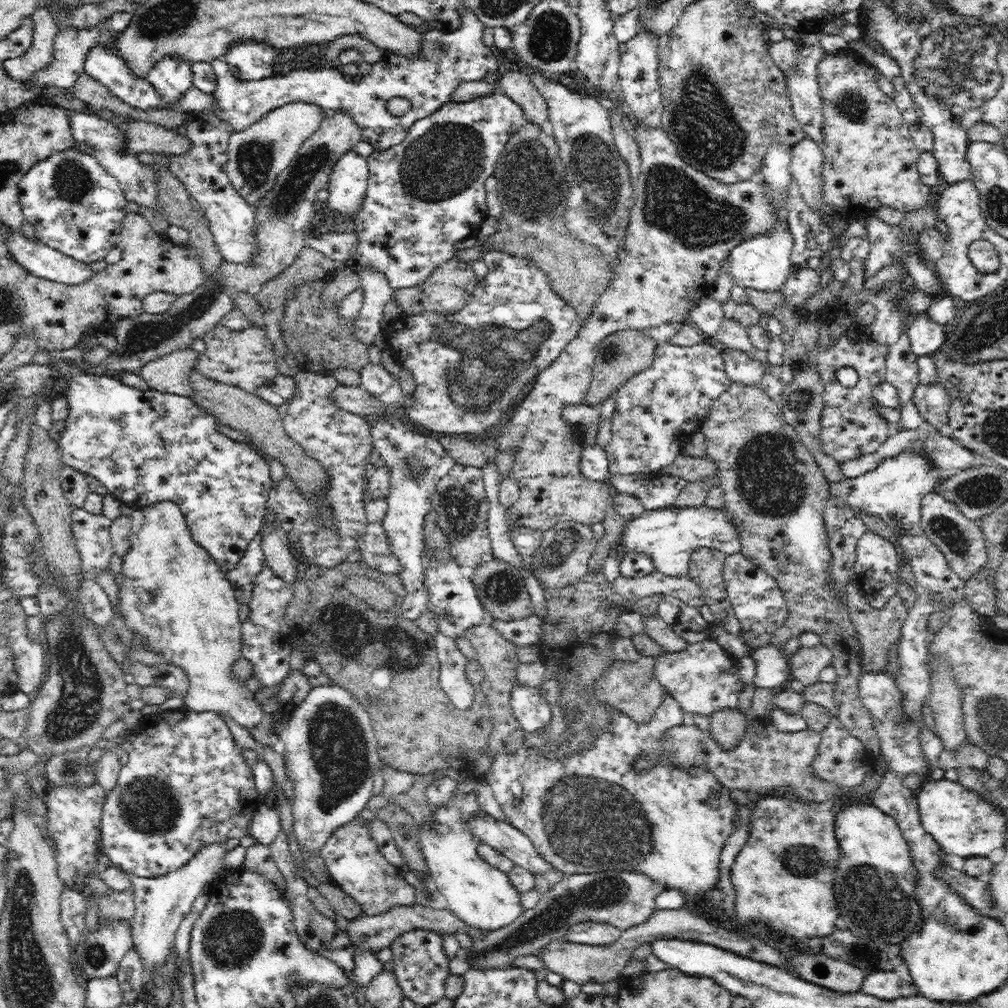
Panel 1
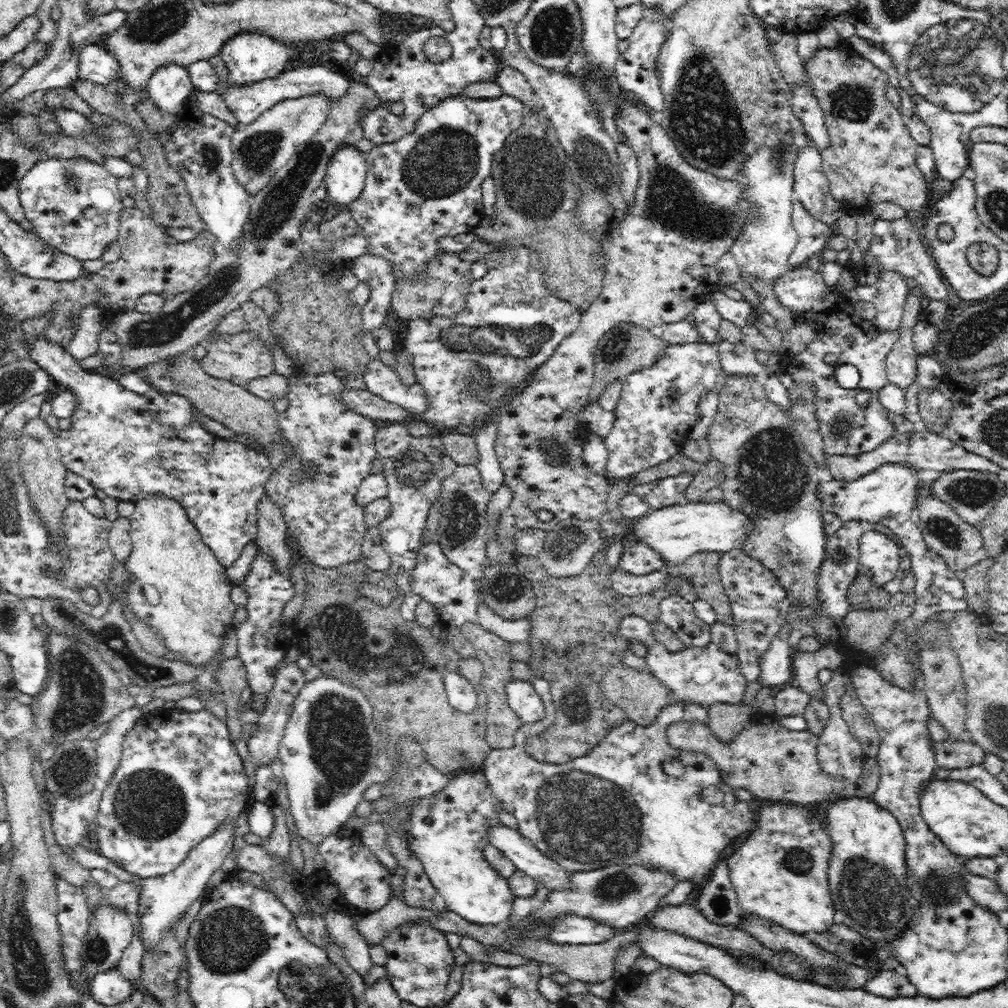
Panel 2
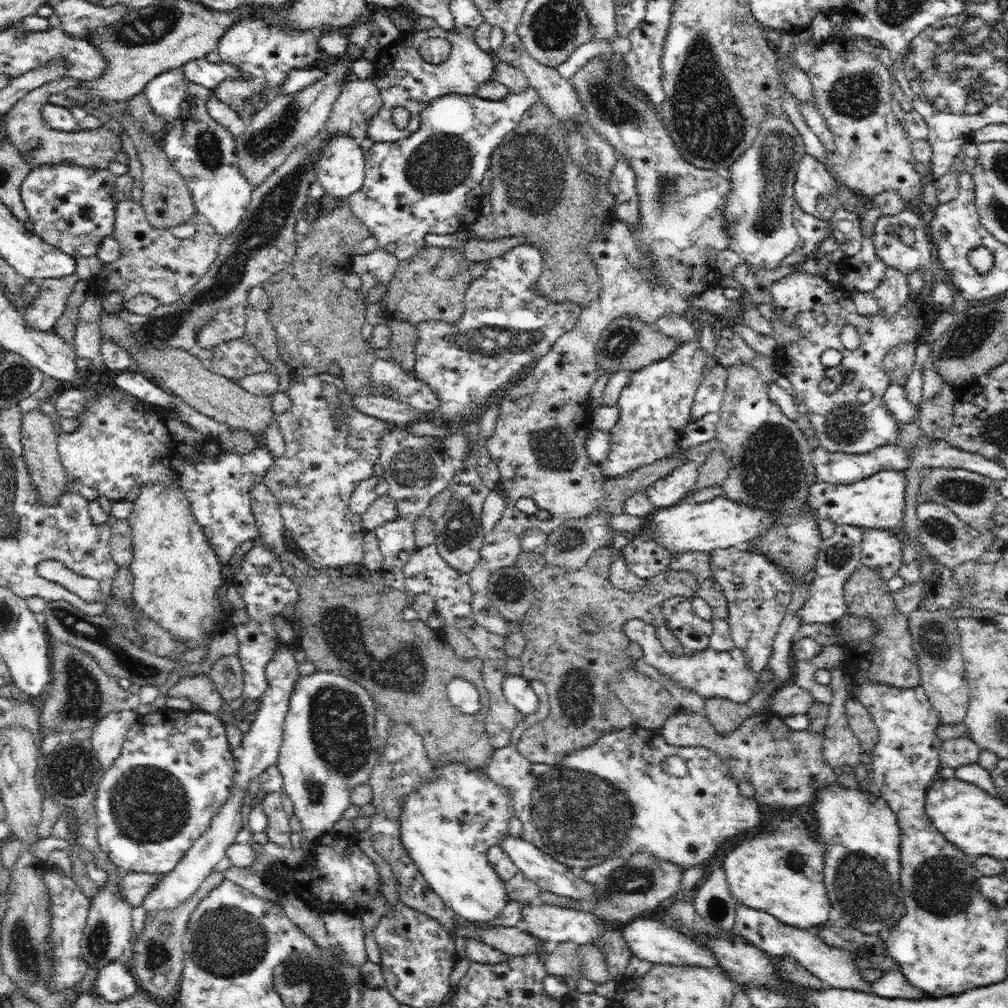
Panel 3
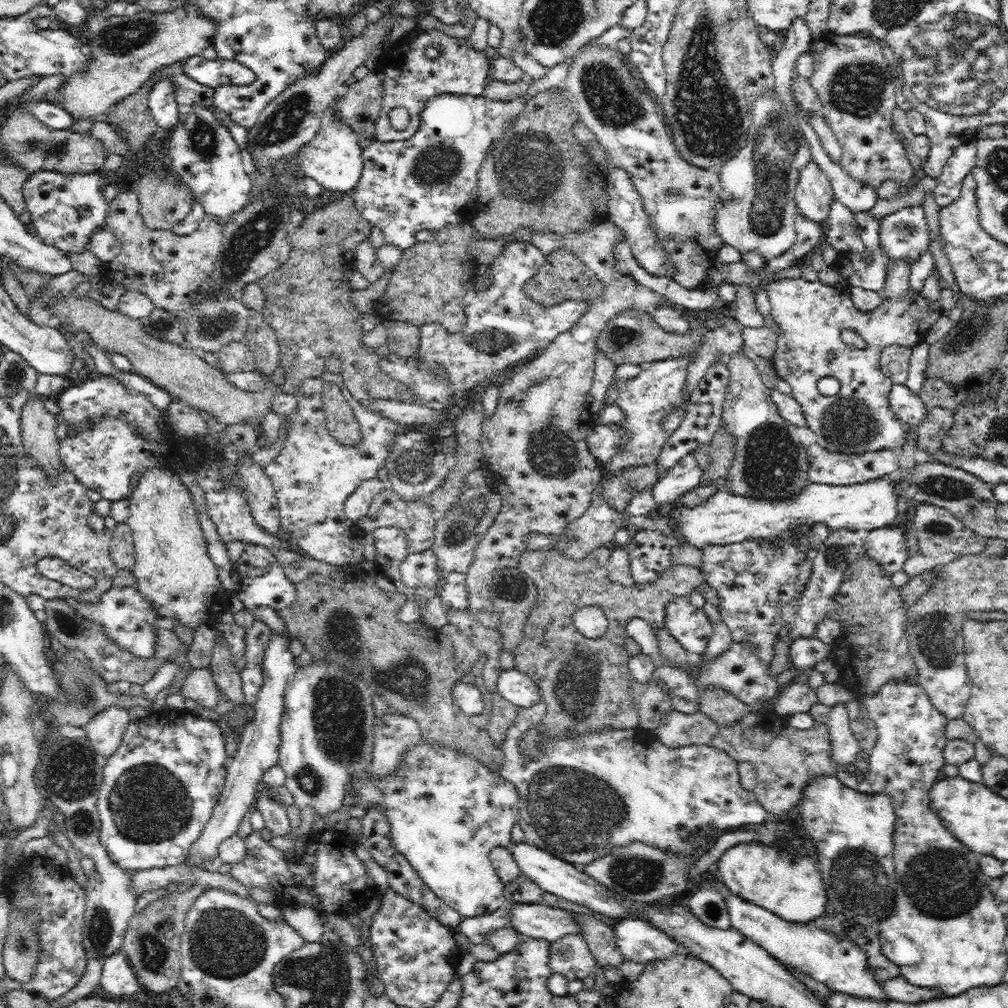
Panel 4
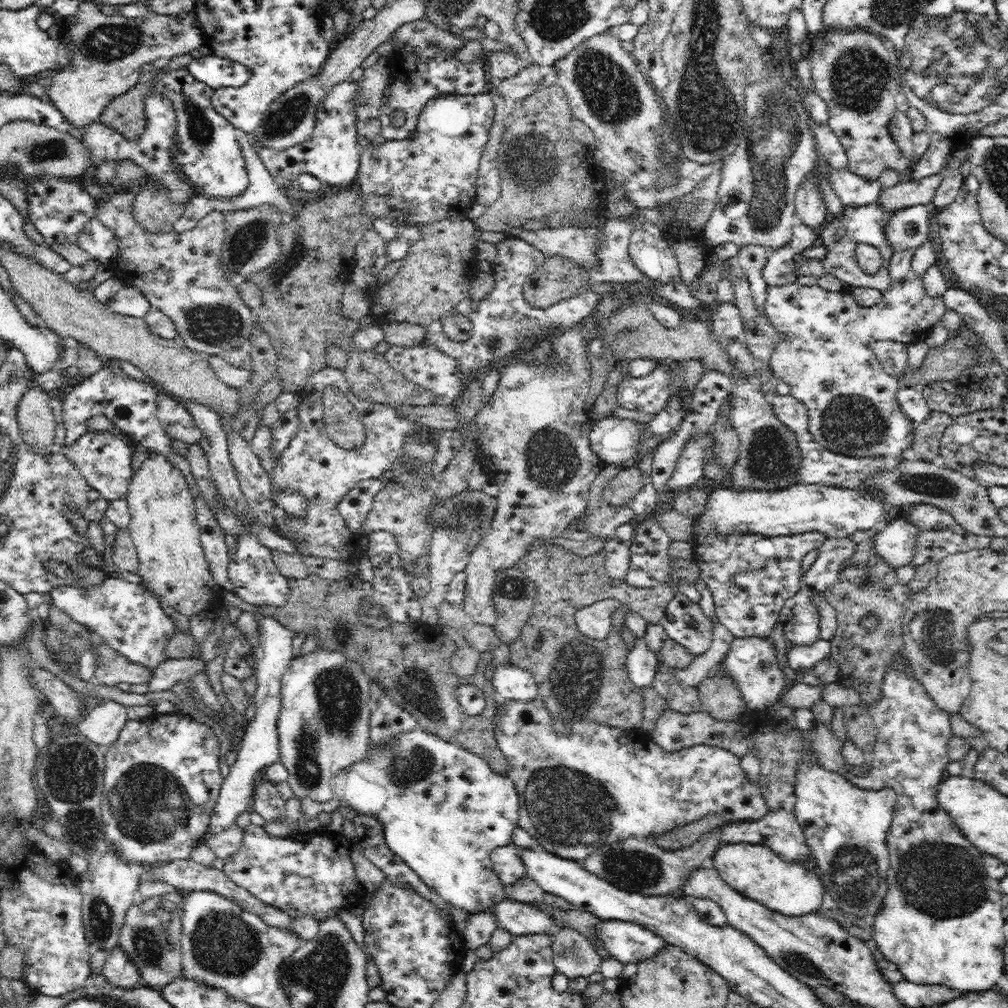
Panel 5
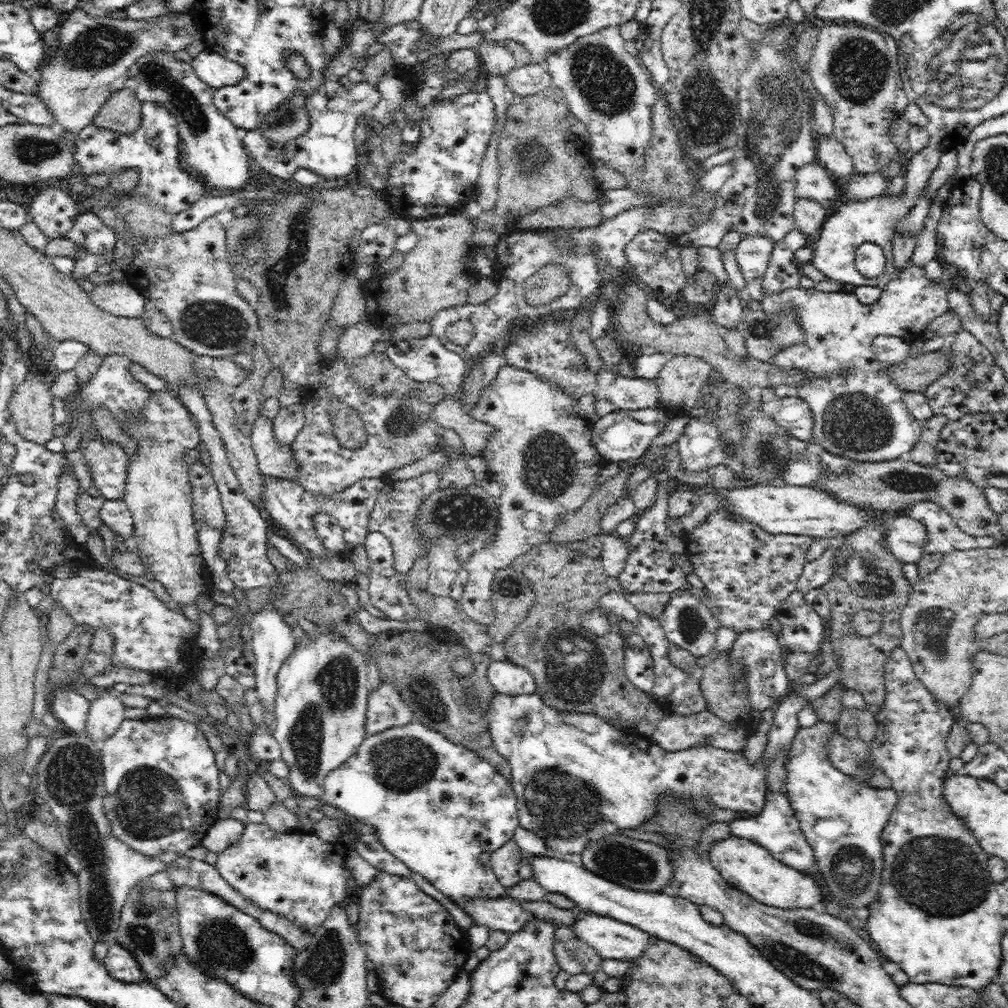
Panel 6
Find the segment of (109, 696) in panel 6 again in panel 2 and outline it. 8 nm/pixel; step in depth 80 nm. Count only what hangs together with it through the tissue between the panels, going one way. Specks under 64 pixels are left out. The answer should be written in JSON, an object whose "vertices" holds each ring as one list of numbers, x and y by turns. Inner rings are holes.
{"vertices":[[134,705,116,714,109,724,109,729,96,740,97,778,99,785,108,785,120,764,123,742,127,732,142,719,140,707]]}

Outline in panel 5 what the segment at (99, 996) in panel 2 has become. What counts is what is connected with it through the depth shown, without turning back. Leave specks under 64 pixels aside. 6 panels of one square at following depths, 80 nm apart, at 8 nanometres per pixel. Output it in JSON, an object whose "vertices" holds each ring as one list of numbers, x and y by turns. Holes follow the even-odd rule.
{"vertices":[[119,946,108,951,102,977,106,984,120,989,136,989,144,986,133,960]]}

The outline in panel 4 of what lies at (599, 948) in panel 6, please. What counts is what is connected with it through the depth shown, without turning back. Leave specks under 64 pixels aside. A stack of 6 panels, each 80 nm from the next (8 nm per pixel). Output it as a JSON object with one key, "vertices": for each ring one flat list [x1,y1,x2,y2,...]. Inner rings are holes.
{"vertices":[[620,919,613,927,616,948,624,955,624,960,645,964,654,960,670,958,674,952,686,953,676,941,672,941,664,931,646,920]]}

